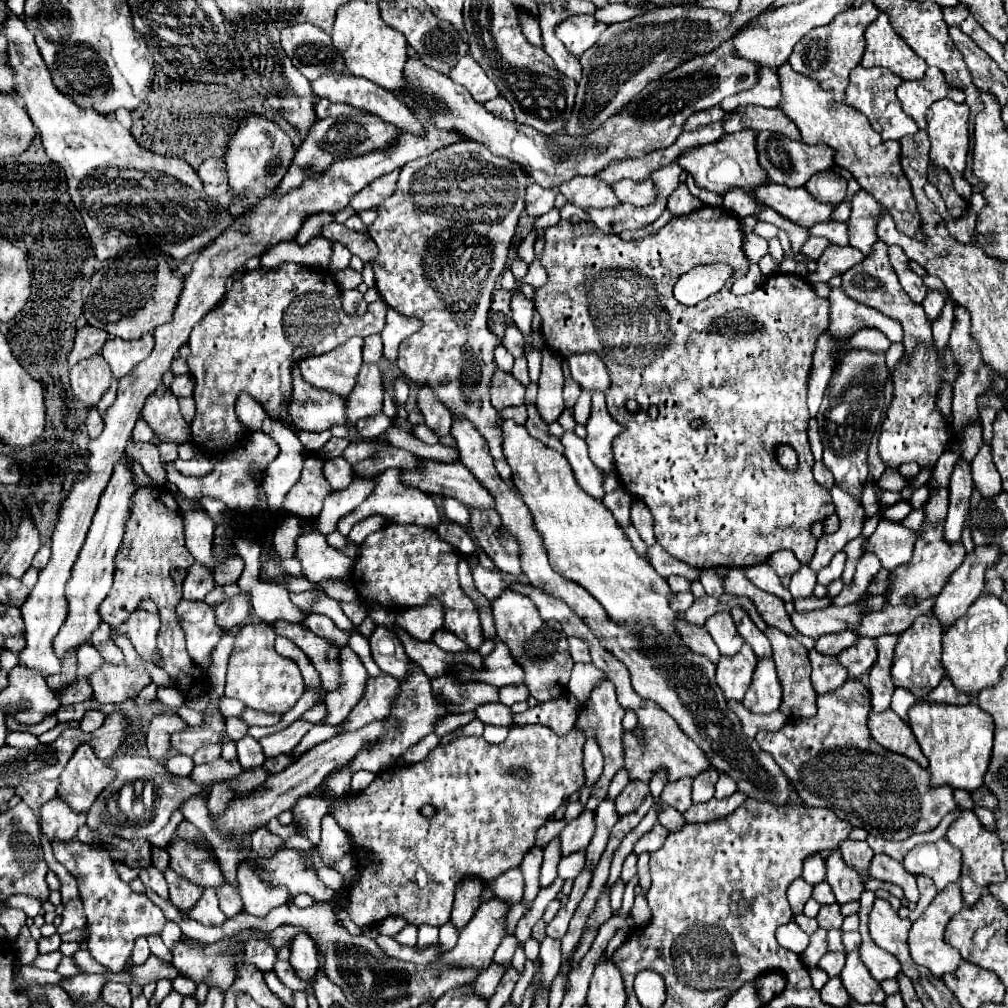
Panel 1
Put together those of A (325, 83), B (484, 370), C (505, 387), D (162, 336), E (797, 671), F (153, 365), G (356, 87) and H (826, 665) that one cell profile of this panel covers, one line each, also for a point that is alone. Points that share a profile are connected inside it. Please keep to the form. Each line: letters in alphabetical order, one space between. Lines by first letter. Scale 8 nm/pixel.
A G
B
C
D F
E
H

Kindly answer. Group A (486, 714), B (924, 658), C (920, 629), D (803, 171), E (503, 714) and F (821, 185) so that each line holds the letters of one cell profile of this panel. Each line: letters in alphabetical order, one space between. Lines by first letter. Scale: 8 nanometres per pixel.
A E
B C
D
F

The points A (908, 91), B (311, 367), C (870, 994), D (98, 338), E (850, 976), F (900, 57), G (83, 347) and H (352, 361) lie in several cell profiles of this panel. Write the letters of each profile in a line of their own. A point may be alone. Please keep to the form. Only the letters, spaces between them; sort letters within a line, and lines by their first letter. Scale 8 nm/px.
A
B H
C E
D G
F

